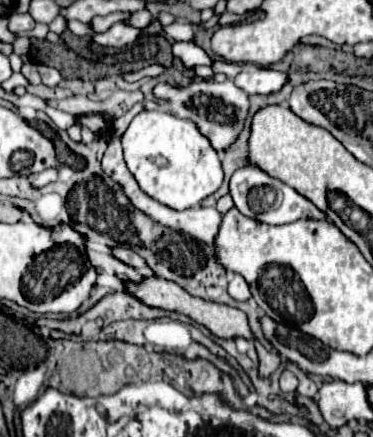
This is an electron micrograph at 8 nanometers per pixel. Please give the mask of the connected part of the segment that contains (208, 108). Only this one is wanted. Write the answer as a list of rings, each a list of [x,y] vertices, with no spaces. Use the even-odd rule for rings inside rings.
[[[194,78],[188,84],[168,84],[168,82],[158,82],[154,86],[154,96],[158,100],[168,102],[168,112],[174,114],[176,118],[188,118],[192,120],[200,134],[204,134],[212,148],[222,152],[226,150],[238,136],[242,124],[246,122],[248,116],[248,94],[244,90],[240,90],[238,86],[234,86],[234,82],[224,80],[218,82],[214,78],[204,80],[204,78]],[[232,114],[232,120],[230,120]]]

